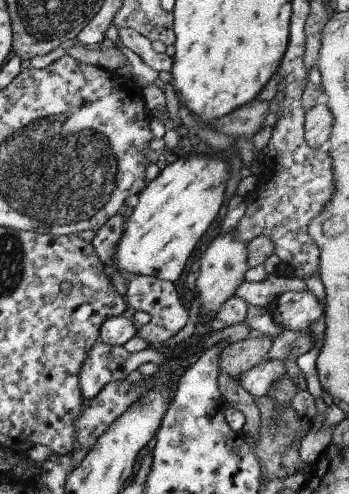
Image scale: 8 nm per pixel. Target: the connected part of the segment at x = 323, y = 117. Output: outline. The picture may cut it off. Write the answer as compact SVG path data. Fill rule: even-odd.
M315 104L304 111L304 139L309 148L326 146L333 126L333 116L326 104Z

